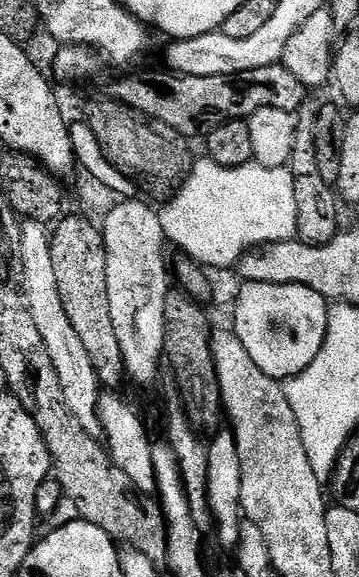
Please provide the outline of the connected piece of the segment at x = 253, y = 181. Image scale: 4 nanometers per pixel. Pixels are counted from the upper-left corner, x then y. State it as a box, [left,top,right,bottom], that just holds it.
[159,159,296,269]

